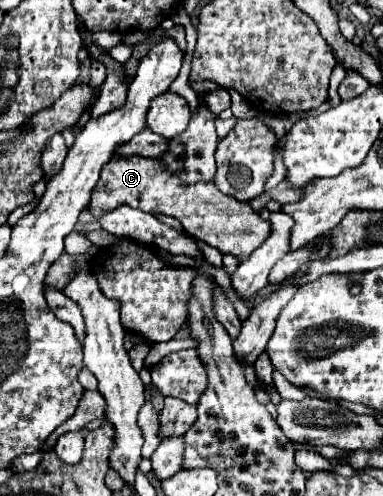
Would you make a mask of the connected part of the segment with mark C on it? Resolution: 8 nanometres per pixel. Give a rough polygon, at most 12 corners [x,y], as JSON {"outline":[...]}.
{"outline":[[117,154],[87,210],[173,216],[247,260],[269,222],[213,182],[183,186],[161,160]]}

